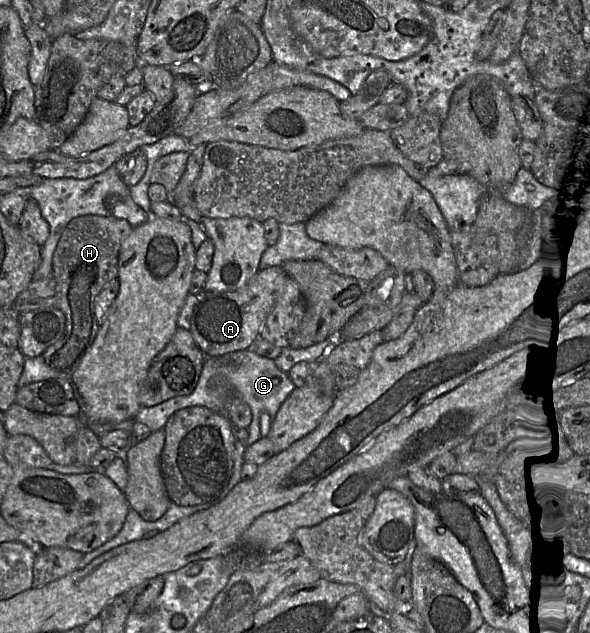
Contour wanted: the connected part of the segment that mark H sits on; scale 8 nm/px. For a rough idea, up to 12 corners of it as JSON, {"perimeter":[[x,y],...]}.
{"perimeter":[[123,219],[71,220],[52,259],[61,339],[42,354],[72,376],[118,278]]}

